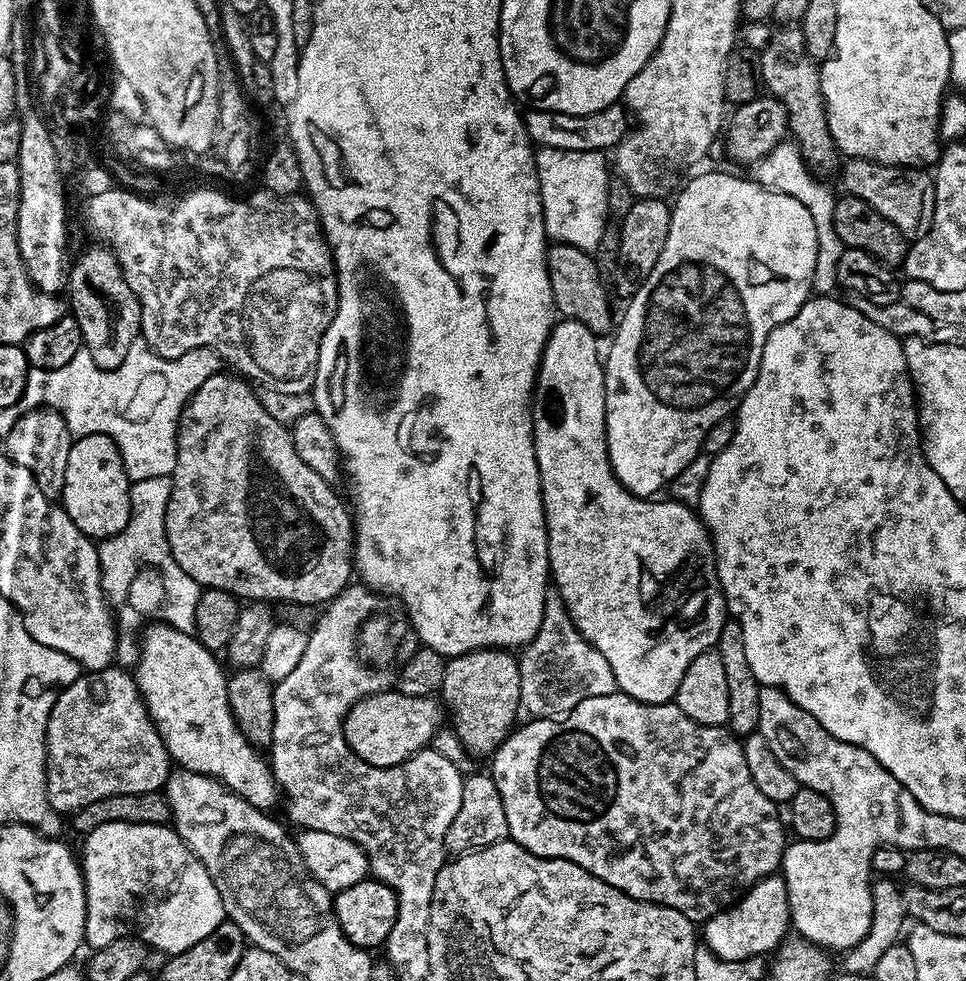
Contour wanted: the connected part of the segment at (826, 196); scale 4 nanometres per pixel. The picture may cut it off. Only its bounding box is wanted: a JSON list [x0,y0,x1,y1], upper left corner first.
[750,142,845,294]

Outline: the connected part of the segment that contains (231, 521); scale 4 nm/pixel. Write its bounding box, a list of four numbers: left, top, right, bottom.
[166,374,354,605]

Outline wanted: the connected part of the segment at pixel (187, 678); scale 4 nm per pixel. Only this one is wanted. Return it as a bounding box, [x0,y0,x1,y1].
[134,622,278,810]

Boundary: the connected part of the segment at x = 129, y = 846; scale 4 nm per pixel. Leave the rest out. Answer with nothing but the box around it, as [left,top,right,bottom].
[82,822,226,956]

